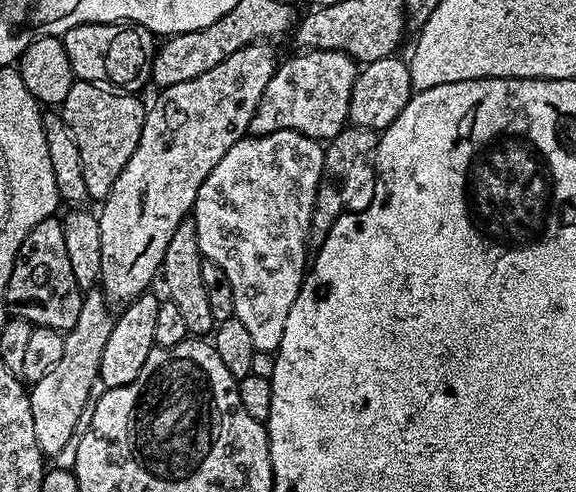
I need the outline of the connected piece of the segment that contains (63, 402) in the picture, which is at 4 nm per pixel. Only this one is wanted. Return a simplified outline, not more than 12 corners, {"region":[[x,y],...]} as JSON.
{"region":[[81,299],[63,357],[29,390],[42,454],[70,449],[99,382],[114,311]]}

